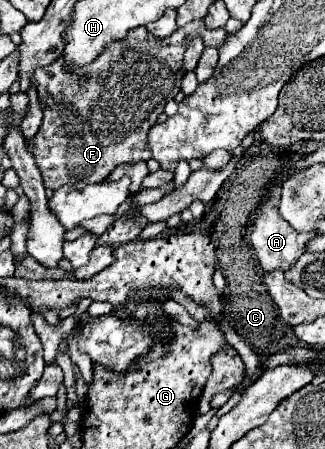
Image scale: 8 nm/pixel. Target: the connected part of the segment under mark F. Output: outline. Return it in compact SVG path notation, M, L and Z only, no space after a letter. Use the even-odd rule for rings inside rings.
M194 20L160 40L140 26L132 28L124 40L110 44L96 62L82 70L62 70L64 64L60 58L46 68L36 68L32 84L38 88L40 102L46 100L46 94L52 94L55 99L55 104L44 110L36 136L26 140L42 172L44 188L84 188L106 180L120 164L134 164L152 156L146 148L146 134L156 124L158 114L164 112L166 102L180 90L184 76L182 54L192 36L206 38L205 46L215 47L224 44L228 32L226 28L208 30L203 20ZM84 78L88 78L86 84Z

